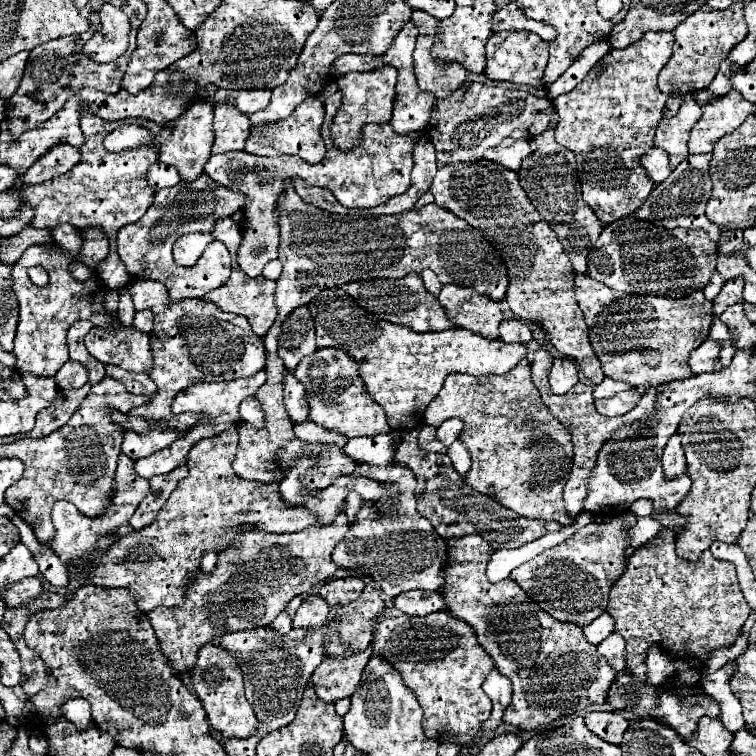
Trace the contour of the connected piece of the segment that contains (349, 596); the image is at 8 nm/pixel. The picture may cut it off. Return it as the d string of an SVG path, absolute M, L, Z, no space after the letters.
M348 576L348 578L326 582L320 588L318 596L322 596L330 606L334 606L334 604L350 604L350 602L358 600L358 596L362 594L362 588L364 588L364 582L360 578Z

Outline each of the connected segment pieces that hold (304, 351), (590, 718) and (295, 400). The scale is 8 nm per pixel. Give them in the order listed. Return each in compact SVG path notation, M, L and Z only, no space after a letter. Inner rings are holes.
M300 306L282 324L278 356L284 360L284 366L288 370L294 370L304 356L310 356L316 350L318 346L314 340L314 320L310 316L310 310L306 306Z
M588 712L584 722L598 738L616 746L622 744L622 734L628 728L628 720L620 712Z
M286 372L286 378L284 378L284 402L294 424L308 422L310 404L308 404L306 390L290 372Z

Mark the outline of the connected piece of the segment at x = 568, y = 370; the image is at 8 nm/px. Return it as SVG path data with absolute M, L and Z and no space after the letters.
M558 358L550 370L550 388L554 394L566 394L578 382L578 370L572 360Z

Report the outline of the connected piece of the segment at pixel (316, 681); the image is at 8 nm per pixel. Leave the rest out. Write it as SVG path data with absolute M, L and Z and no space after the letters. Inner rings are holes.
M366 648L364 652L354 652L350 658L344 660L332 660L332 656L328 656L320 664L320 668L316 668L310 684L316 686L316 694L328 704L348 698L360 684L362 672L370 656L370 648Z

